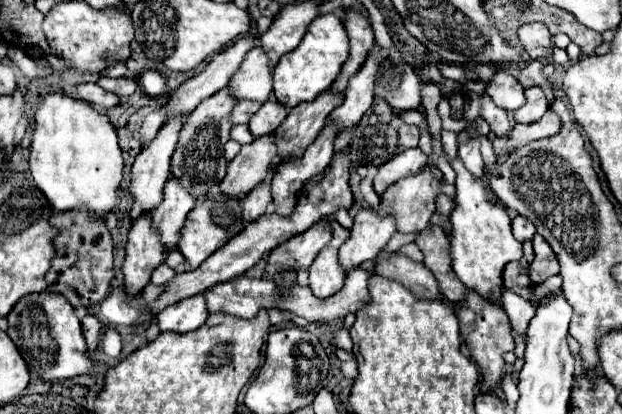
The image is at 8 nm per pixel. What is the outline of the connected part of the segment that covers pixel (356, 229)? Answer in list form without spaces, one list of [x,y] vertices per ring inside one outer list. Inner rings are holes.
[[[360,209],[350,229],[348,241],[340,247],[340,265],[348,271],[362,261],[374,259],[396,233],[396,219],[392,215],[380,217],[376,209]]]

